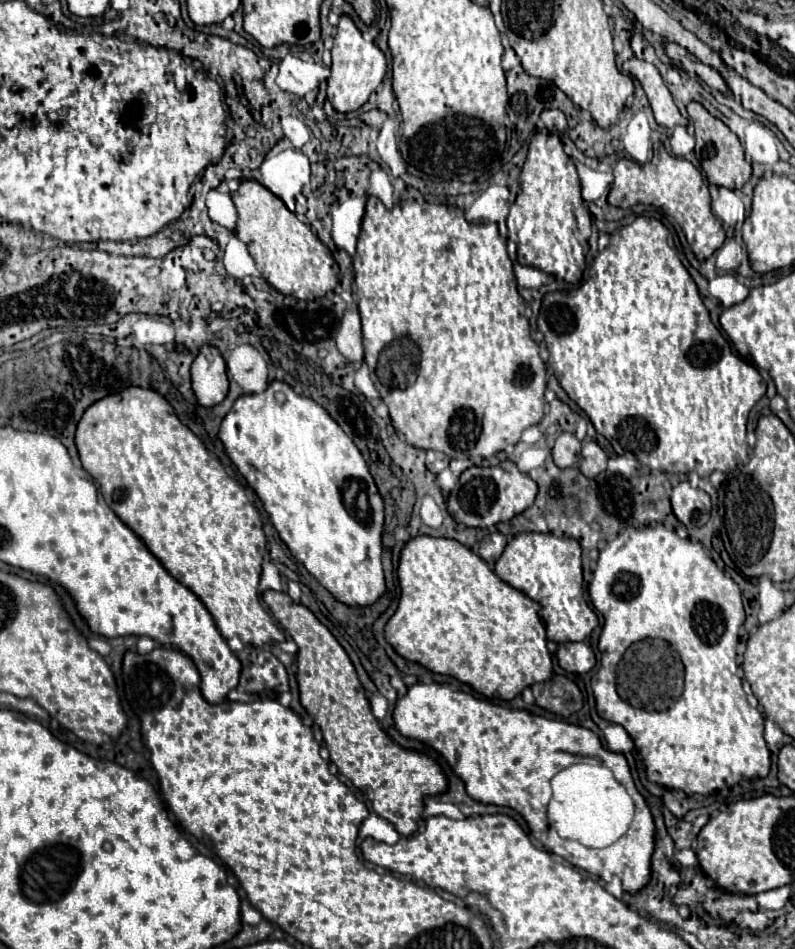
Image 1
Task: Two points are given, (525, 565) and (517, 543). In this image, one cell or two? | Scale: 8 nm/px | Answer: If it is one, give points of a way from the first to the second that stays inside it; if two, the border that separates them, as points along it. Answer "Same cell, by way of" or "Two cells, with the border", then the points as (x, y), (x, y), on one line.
Same cell, by way of (515, 555)

